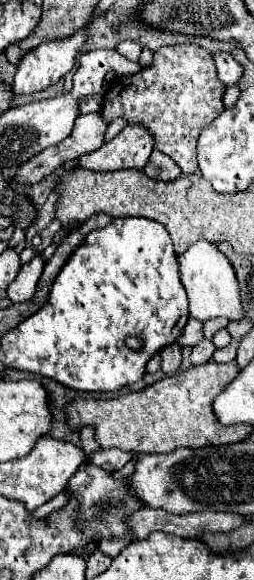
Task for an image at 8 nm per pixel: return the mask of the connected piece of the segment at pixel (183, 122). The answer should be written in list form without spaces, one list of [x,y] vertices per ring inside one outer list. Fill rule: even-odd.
[[[174,44],[154,52],[154,62],[128,78],[114,78],[104,94],[102,116],[112,122],[124,116],[128,124],[142,124],[154,136],[154,148],[168,154],[184,174],[198,170],[196,140],[200,132],[222,114],[224,84],[216,78],[212,54],[196,44]]]

